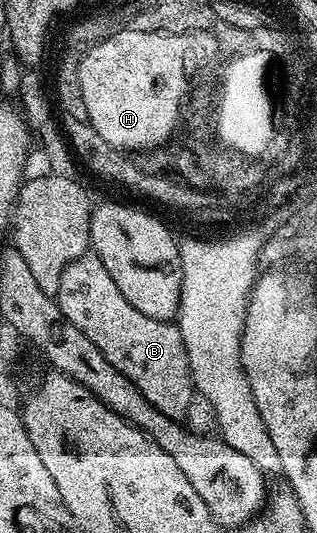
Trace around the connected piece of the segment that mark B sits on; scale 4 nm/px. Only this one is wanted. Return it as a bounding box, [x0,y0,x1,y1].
[55,252,195,419]

